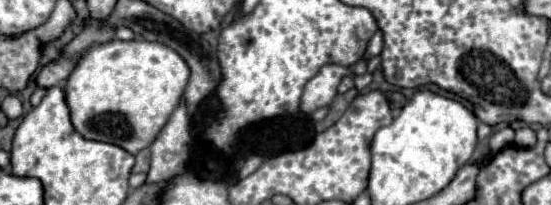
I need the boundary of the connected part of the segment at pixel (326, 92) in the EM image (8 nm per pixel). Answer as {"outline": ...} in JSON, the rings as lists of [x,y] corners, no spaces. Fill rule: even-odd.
{"outline":[[[327,64],[319,70],[319,74],[307,82],[303,96],[301,96],[301,112],[311,114],[317,108],[329,106],[333,98],[337,96],[337,86],[343,76],[351,74],[349,66],[339,64]]]}

